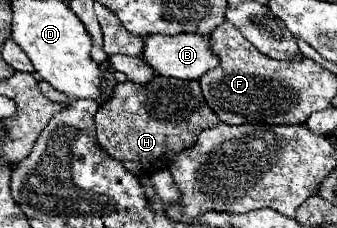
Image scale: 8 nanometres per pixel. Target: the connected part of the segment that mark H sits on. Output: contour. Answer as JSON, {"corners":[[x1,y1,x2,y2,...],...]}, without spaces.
{"corners":[[155,76,147,84,115,84,113,96,97,110,97,142,117,158,129,172,149,176,171,166,171,160,185,148,191,148,201,130,217,126,219,116,207,106,197,80,177,80]]}

